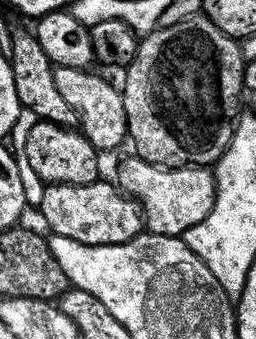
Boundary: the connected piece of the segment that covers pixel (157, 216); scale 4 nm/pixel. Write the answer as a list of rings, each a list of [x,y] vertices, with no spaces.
[[[140,158],[132,159],[122,162],[115,180],[126,196],[141,205],[145,223],[152,235],[184,237],[187,230],[199,226],[199,222],[203,222],[207,214],[211,214],[217,201],[217,178],[209,168],[160,168]]]

